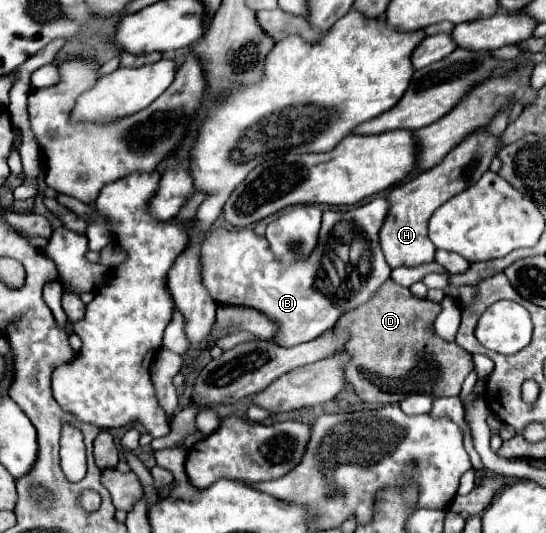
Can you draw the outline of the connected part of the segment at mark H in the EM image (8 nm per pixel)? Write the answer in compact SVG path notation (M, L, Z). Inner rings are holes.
M484 130L470 134L462 144L458 144L438 166L424 170L414 176L414 180L406 180L398 184L386 198L390 200L390 212L380 230L380 246L386 256L390 268L398 266L416 266L434 260L434 244L428 238L428 220L442 202L450 200L458 192L476 184L482 174L488 170L492 158L498 154L500 138L488 136Z

